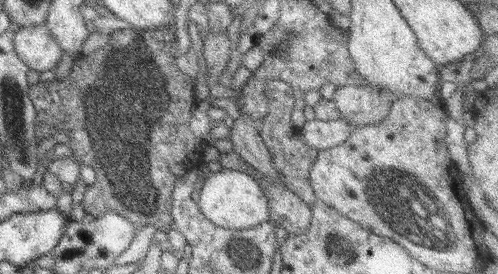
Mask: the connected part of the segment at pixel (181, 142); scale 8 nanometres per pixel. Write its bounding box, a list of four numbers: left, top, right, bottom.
[28,25,199,233]

